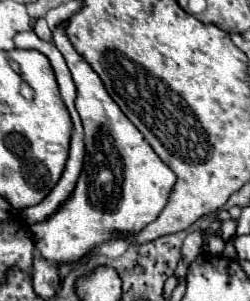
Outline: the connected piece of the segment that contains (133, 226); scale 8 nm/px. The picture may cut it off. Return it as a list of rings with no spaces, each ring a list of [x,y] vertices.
[[[59,25],[53,31],[53,43],[65,57],[77,85],[75,105],[83,121],[87,153],[75,191],[45,221],[29,225],[35,247],[51,263],[77,261],[97,245],[114,240],[120,234],[138,233],[159,217],[177,179],[175,173],[159,161],[147,141],[143,141],[135,125],[123,117],[115,101],[107,97],[99,75],[75,53],[63,29],[65,25]]]

